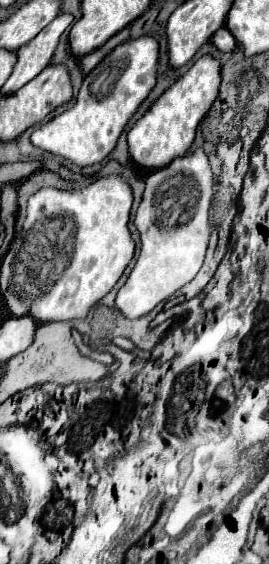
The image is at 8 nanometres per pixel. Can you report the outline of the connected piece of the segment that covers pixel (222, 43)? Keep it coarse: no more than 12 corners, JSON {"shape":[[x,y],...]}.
{"shape":[[221,27],[211,37],[219,51],[233,51],[235,37]]}

